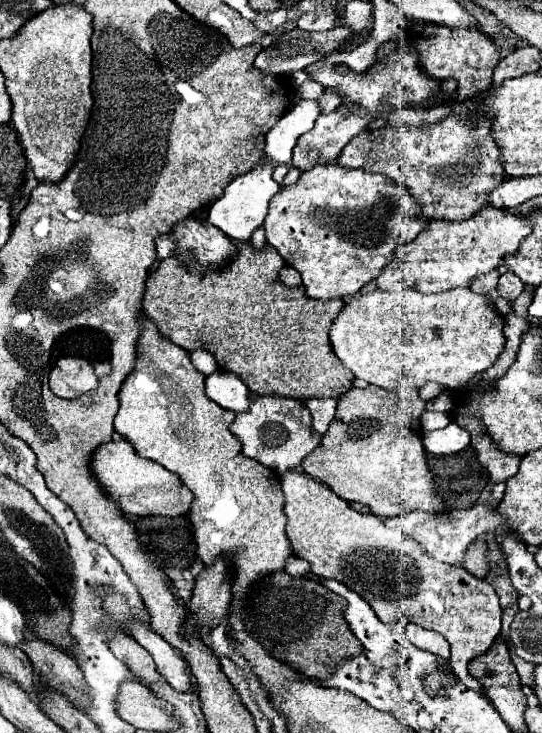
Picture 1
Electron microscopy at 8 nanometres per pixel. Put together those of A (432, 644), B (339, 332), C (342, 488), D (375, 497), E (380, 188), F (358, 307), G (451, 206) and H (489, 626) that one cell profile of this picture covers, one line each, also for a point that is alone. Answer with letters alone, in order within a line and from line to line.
A
B F
C D
E
G
H

